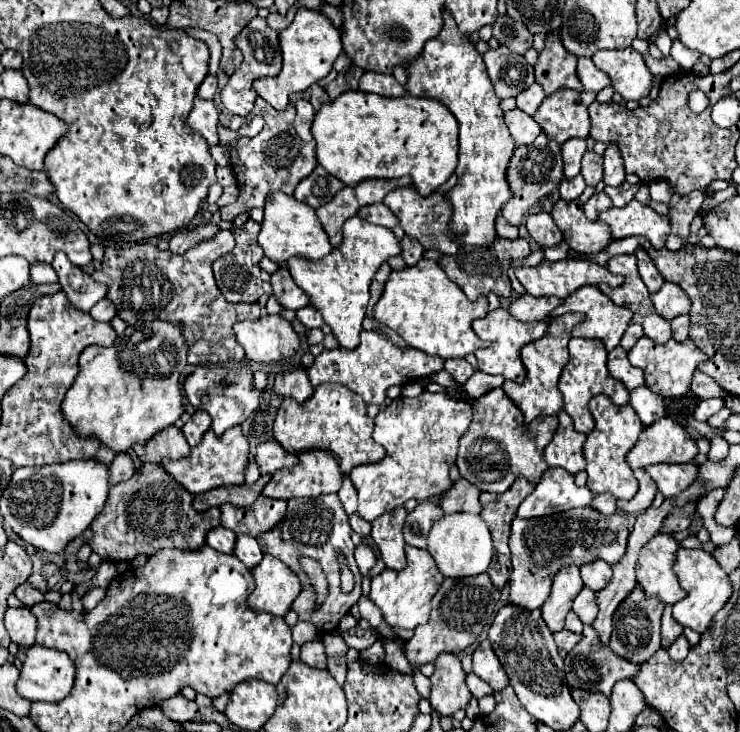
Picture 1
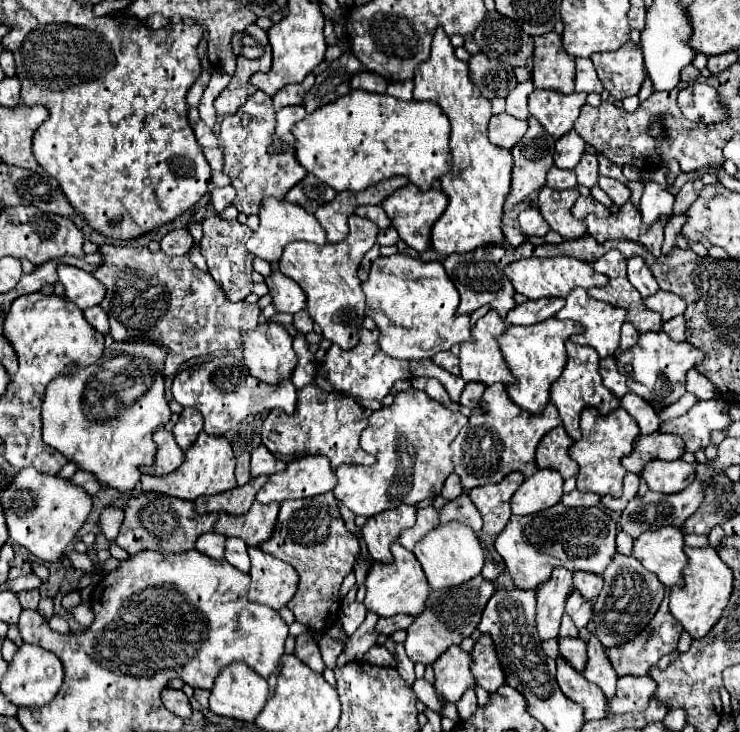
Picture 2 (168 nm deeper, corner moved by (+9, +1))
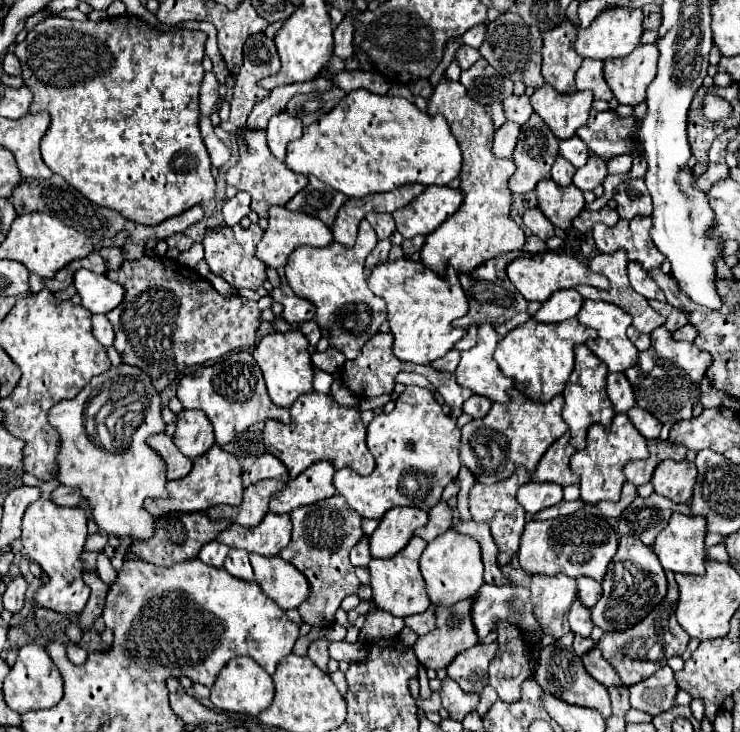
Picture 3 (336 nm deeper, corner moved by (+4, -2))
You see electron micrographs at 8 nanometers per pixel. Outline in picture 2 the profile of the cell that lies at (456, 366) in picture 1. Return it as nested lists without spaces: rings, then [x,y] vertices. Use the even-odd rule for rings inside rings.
[[[441,351],[441,353],[437,353],[437,355],[433,357],[433,361],[435,361],[439,367],[447,369],[451,375],[459,375],[459,373],[461,373],[461,369],[459,369],[459,359],[457,359],[451,351]]]

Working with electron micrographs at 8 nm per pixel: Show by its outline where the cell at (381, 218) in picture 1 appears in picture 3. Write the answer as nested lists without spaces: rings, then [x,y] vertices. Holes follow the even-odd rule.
[[[372,212],[372,214],[366,216],[366,220],[370,222],[370,226],[374,228],[374,232],[376,232],[376,236],[378,236],[380,240],[390,238],[390,234],[396,230],[394,218],[392,218],[390,214],[378,214],[378,212]]]

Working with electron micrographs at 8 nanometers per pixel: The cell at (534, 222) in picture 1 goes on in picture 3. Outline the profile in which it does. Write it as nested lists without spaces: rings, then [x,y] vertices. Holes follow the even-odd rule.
[[[528,208],[524,212],[524,224],[532,230],[532,234],[536,234],[542,240],[548,240],[554,236],[554,226],[552,222],[538,210],[538,208]]]

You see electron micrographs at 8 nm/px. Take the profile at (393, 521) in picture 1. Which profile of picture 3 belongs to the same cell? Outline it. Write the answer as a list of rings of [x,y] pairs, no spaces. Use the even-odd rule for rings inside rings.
[[[392,508],[380,520],[380,526],[370,536],[370,552],[374,558],[392,558],[398,554],[414,530],[428,522],[428,514],[420,508]]]

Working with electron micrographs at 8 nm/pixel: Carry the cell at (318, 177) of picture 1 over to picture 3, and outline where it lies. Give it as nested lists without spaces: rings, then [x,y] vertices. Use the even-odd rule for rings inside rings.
[[[308,178],[308,186],[300,190],[288,204],[288,210],[300,210],[308,216],[320,218],[324,224],[332,226],[336,220],[336,212],[340,210],[342,202],[346,200],[344,194],[338,190],[332,190],[318,178]]]

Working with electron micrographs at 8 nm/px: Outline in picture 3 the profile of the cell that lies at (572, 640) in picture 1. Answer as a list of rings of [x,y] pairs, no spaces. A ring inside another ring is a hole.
[[[594,648],[590,654],[586,654],[582,658],[582,662],[584,662],[588,674],[592,678],[596,678],[600,684],[604,684],[606,688],[612,688],[612,686],[620,688],[620,686],[624,686],[624,682],[620,682],[620,676],[616,674],[616,670],[612,670],[612,666],[602,658],[598,648]]]

